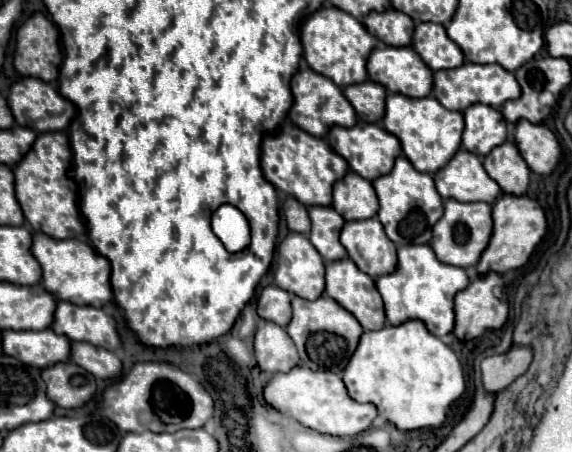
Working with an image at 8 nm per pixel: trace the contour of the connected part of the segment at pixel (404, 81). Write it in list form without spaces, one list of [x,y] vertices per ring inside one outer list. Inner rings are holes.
[[[378,47],[368,57],[370,81],[406,97],[428,97],[434,71],[410,47]]]

